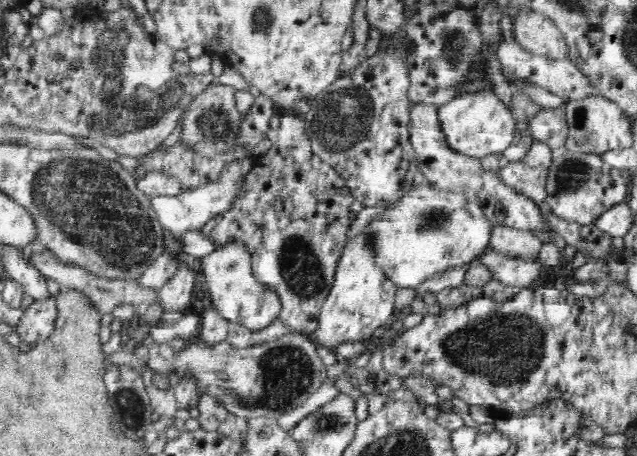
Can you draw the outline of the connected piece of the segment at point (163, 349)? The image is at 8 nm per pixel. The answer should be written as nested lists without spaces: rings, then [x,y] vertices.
[[[290,332],[278,340],[268,340],[243,349],[237,349],[227,340],[217,343],[207,343],[202,338],[195,338],[186,342],[182,349],[174,349],[169,344],[151,344],[147,350],[149,358],[142,369],[153,374],[170,375],[176,372],[179,378],[190,377],[194,379],[199,395],[205,394],[216,401],[218,406],[238,418],[268,417],[277,419],[294,410],[302,401],[305,401],[327,379],[326,366],[322,363],[316,352],[316,343],[299,333]]]

